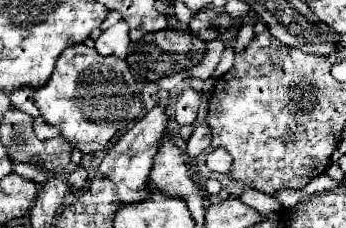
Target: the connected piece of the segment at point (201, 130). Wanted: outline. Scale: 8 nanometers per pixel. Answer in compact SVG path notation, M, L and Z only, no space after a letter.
M206 120L194 124L194 130L192 130L192 136L188 140L188 146L186 146L186 154L190 158L196 158L198 154L202 154L206 148L210 146L210 126Z

